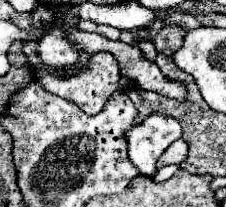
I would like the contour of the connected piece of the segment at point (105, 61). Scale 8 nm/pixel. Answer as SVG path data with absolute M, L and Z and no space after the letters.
M102 52L94 54L90 58L90 70L78 72L72 78L58 78L56 74L42 72L36 76L36 80L52 94L64 96L66 100L78 104L88 114L96 114L104 108L110 94L114 94L114 88L118 88L118 64L112 54Z

